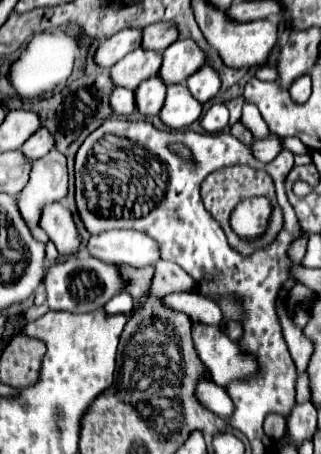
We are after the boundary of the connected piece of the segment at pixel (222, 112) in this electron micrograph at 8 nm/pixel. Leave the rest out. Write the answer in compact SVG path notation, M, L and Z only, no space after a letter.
M214 103L206 115L200 119L200 125L208 131L208 133L220 133L226 131L228 127L228 109L224 103Z

